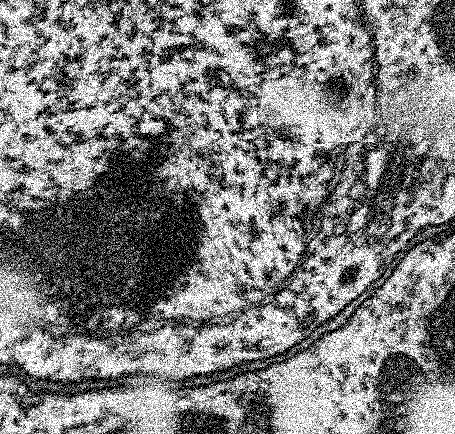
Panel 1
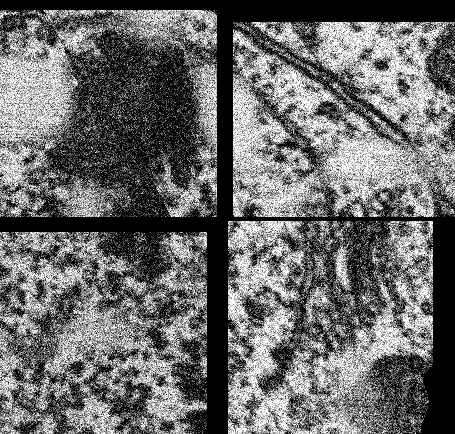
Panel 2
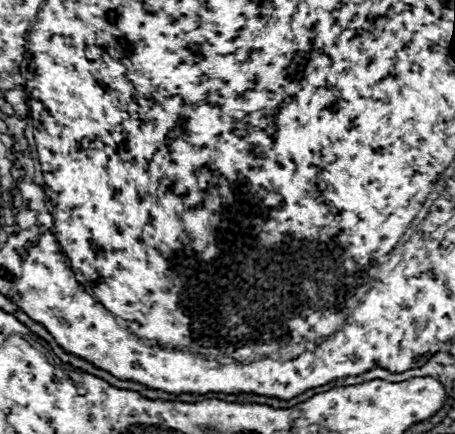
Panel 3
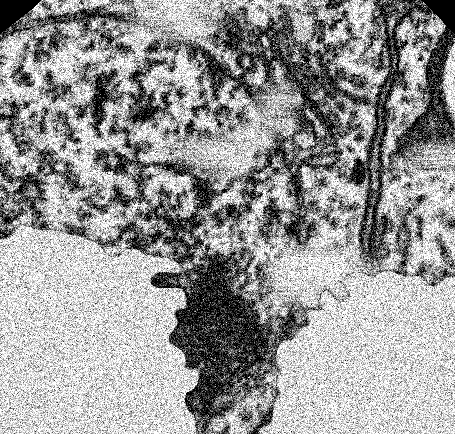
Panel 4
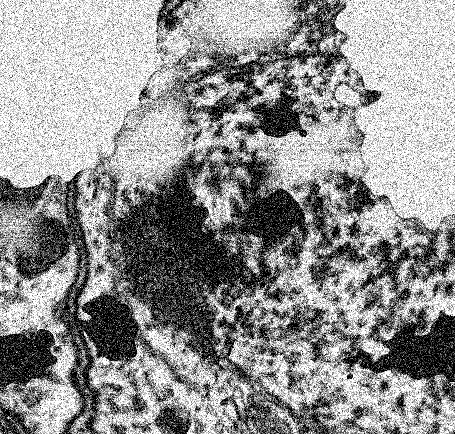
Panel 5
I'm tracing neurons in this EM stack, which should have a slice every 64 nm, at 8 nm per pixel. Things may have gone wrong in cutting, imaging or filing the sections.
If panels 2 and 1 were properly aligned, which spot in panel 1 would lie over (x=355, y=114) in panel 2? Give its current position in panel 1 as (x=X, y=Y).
(x=322, y=319)

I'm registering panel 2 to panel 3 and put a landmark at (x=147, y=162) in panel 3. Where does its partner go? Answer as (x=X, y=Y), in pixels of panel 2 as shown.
(x=190, y=251)

